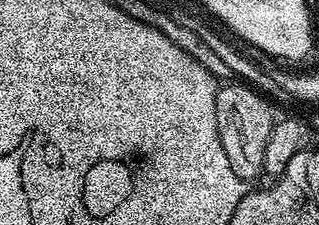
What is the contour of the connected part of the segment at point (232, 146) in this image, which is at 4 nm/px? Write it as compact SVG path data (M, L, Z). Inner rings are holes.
M234 81L219 86L216 99L216 121L220 129L221 144L224 153L231 163L232 173L243 182L251 182L263 170L263 157L267 149L268 137L276 122L276 114L272 111L273 104L258 90L249 84Z

